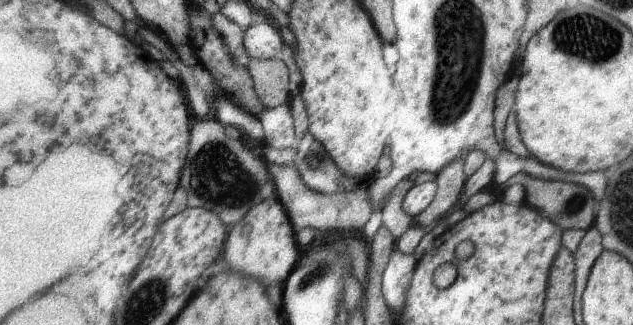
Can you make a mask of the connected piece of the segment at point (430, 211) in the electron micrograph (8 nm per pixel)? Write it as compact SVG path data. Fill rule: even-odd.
M464 157L456 158L444 170L437 173L435 182L438 186L438 199L434 199L434 203L430 203L430 207L426 207L422 215L414 218L416 223L428 225L426 227L433 226L444 219L452 207L455 207L460 191L467 180L463 167Z

